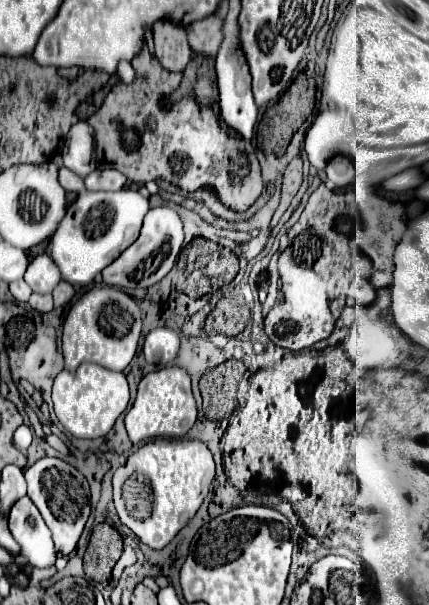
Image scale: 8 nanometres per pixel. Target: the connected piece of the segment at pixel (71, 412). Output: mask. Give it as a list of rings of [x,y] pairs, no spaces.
[[[81,364],[75,372],[63,370],[53,382],[53,406],[63,428],[77,438],[101,438],[113,428],[119,414],[129,404],[129,386],[123,372],[113,372],[97,364]]]

